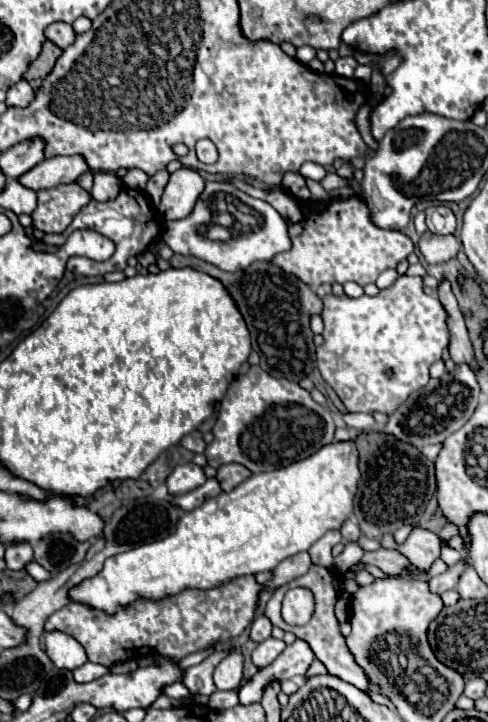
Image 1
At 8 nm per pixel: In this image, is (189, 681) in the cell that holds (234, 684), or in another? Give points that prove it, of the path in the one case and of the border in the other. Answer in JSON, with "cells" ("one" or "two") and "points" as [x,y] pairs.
{"cells":"two","points":[[217,689],[213,681],[213,673],[216,666],[226,656],[239,651]]}

